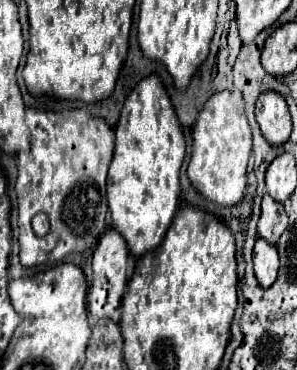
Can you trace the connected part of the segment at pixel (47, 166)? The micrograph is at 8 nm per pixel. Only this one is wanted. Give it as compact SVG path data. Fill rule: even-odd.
M27 108L25 110L27 126L31 128L31 146L23 156L17 156L17 200L19 200L19 258L23 266L55 266L71 252L83 252L91 248L105 230L105 216L107 216L107 198L105 198L105 178L107 168L115 148L115 134L107 120L93 116L85 110L39 110ZM39 214L47 214L49 218L49 232L39 238L33 232L31 220Z

